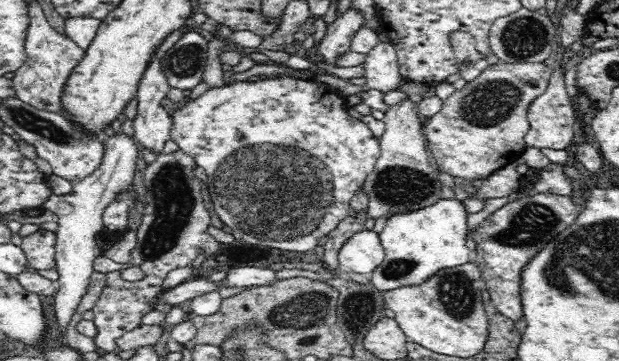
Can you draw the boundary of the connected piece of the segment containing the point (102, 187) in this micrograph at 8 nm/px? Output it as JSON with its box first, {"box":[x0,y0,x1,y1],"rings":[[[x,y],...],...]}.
{"box":[43,132,138,335],"rings":[[[124,132],[106,135],[103,146],[105,153],[101,166],[85,179],[72,182],[70,193],[65,195],[51,194],[43,203],[44,210],[53,211],[58,215],[58,230],[56,231],[56,269],[59,273],[57,293],[54,296],[55,319],[57,333],[65,335],[67,325],[71,323],[83,295],[87,293],[89,278],[93,273],[93,260],[103,253],[98,247],[95,236],[101,234],[105,218],[105,209],[123,190],[130,190],[133,185],[133,175],[138,159],[136,138]]]}

